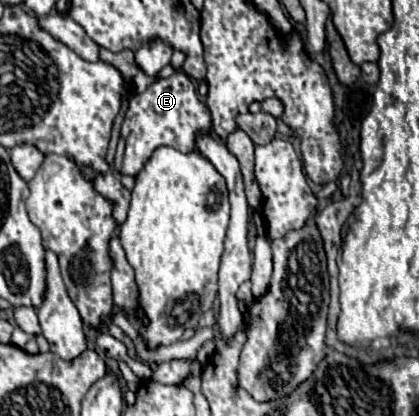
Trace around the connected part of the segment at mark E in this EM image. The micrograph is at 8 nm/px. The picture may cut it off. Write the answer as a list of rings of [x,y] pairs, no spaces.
[[[175,71],[171,77],[159,79],[143,93],[131,97],[125,117],[125,129],[127,127],[129,135],[125,139],[121,173],[135,177],[145,165],[145,159],[149,159],[159,145],[177,147],[179,151],[193,151],[193,135],[197,135],[197,131],[209,131],[211,115],[209,109],[199,101],[191,79],[183,71]]]

